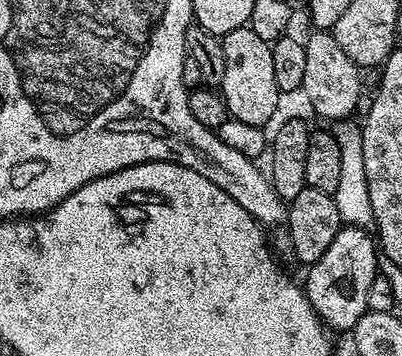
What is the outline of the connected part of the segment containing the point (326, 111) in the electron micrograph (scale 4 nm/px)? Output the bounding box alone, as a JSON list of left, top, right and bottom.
[301,30,363,122]

